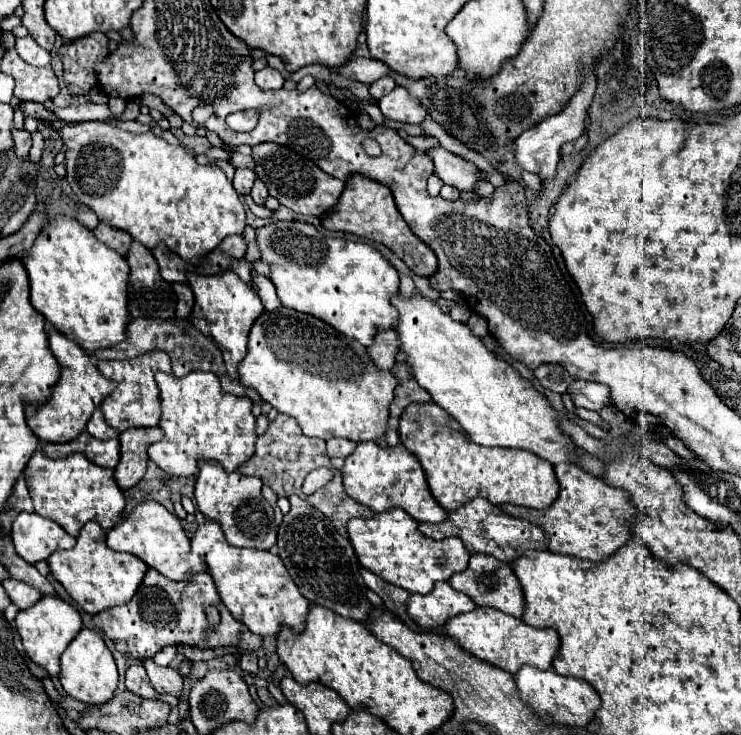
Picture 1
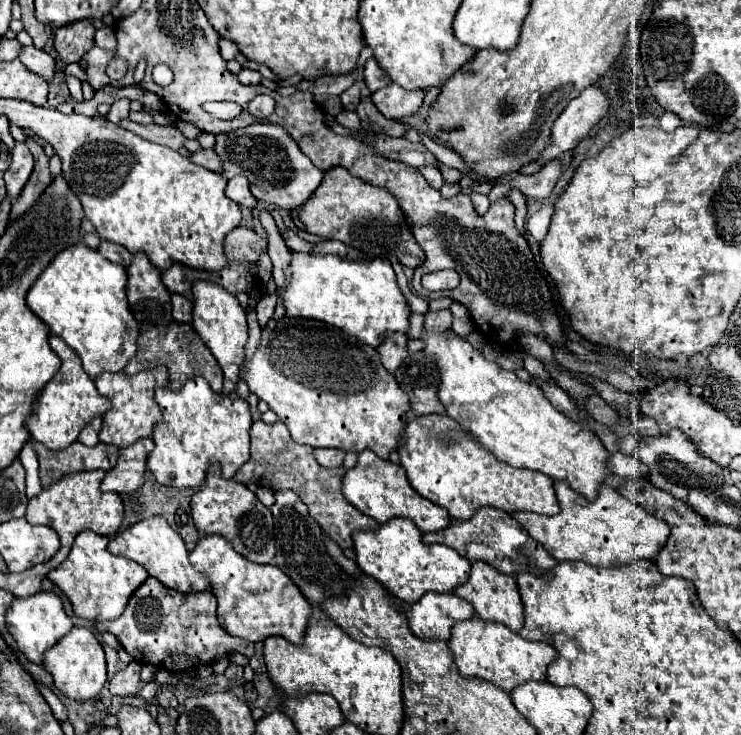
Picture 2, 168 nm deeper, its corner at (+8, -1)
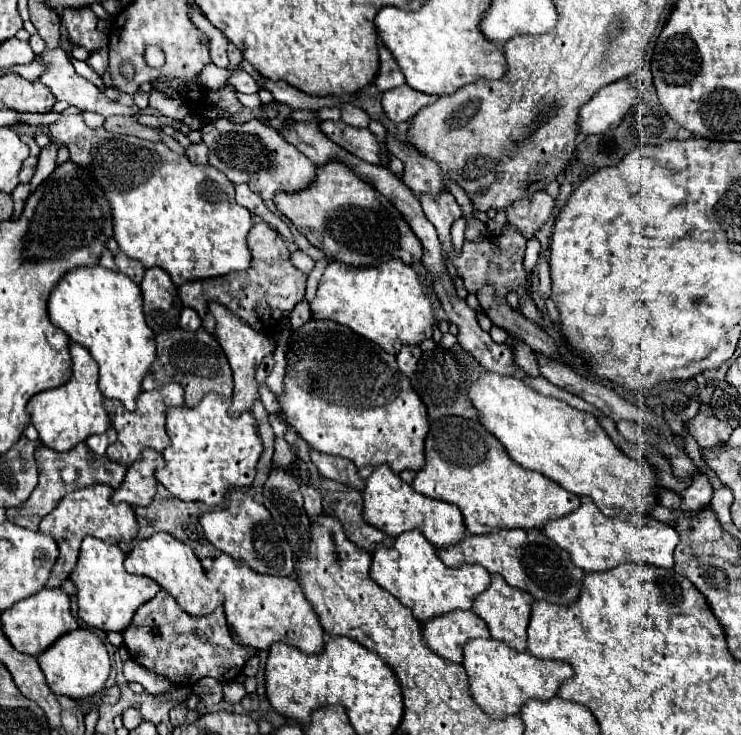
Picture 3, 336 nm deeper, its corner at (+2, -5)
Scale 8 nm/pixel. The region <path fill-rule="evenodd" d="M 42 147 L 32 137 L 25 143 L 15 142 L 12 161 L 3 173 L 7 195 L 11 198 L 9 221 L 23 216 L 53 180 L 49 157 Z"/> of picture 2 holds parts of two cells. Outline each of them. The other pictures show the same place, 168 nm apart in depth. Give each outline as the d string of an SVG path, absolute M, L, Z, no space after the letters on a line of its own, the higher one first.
M32 137L27 138L25 144L28 145L34 157L33 170L20 195L15 200L11 200L9 221L23 216L36 203L40 194L43 194L45 188L49 186L49 182L53 180L50 173L49 157L44 154L43 146L35 142Z
M15 142L12 161L8 170L3 173L7 195L11 200L15 200L22 192L22 188L33 170L33 164L34 157L28 145L23 142Z

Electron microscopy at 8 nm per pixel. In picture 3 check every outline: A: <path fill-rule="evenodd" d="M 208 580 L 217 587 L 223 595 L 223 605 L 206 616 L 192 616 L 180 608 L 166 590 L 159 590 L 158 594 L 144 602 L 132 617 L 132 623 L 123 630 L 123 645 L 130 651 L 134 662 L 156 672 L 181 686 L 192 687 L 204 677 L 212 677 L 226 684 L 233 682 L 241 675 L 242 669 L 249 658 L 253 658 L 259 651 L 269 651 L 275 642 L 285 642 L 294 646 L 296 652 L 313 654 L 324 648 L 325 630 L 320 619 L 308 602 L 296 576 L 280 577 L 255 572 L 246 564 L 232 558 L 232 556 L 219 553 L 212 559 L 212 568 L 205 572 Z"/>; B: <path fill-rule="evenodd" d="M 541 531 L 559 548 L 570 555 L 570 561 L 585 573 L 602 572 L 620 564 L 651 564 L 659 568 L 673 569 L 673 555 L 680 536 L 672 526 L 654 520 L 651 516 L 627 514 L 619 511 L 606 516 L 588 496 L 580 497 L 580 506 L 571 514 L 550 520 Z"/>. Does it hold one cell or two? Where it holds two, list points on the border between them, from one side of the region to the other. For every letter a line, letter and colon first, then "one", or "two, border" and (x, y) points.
A: two, border (223, 605), (224, 617), (234, 638), (242, 644), (259, 650)
B: one

